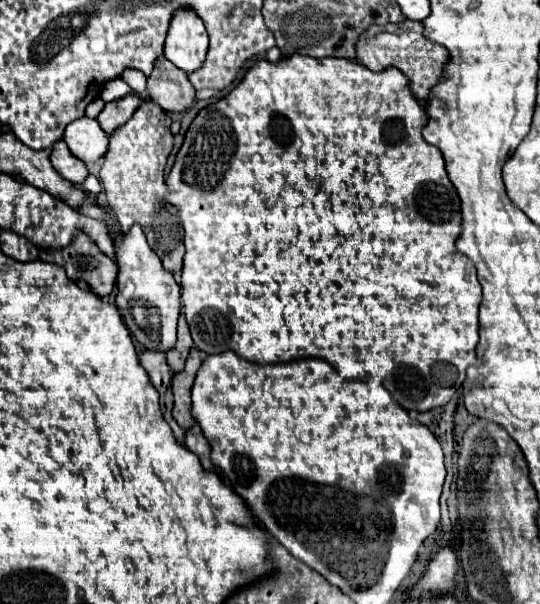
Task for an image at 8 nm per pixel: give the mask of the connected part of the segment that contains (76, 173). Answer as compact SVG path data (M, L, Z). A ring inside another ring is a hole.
M58 140L54 146L52 146L52 154L50 154L50 162L52 166L56 168L56 172L70 180L70 182L78 182L82 184L84 178L88 176L88 168L82 160L74 158L74 154L68 150L66 142L64 140Z

